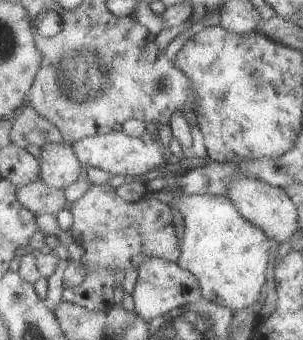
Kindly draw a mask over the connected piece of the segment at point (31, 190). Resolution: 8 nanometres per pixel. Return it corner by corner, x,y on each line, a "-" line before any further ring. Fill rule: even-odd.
44,179
18,189
19,199
36,215
62,212
68,204
64,189
50,186

